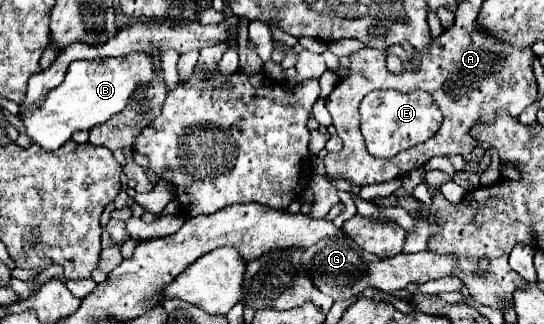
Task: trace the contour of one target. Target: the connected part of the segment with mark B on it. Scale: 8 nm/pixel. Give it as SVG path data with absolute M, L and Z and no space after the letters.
M132 53L126 57L110 59L92 59L92 61L74 61L66 73L66 79L60 87L48 93L42 107L32 105L20 117L26 125L26 135L34 139L42 149L54 151L64 145L74 131L92 129L98 123L108 121L112 115L120 113L128 99L138 87L148 87L154 81L154 57L150 53Z

